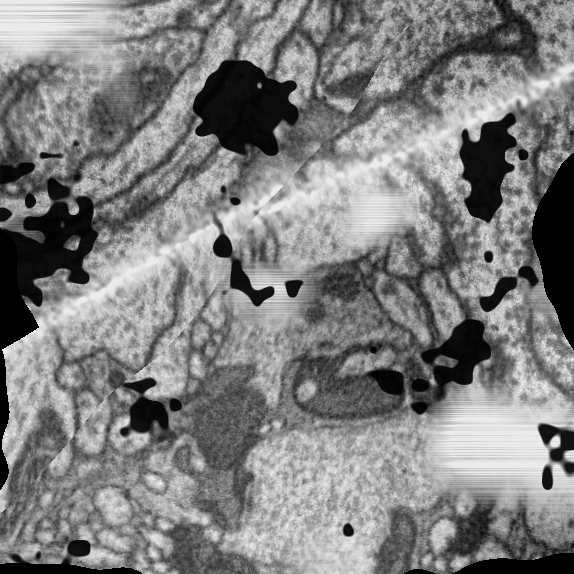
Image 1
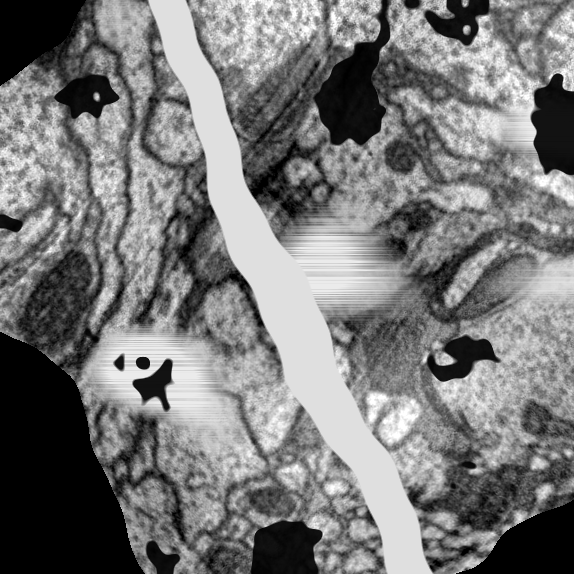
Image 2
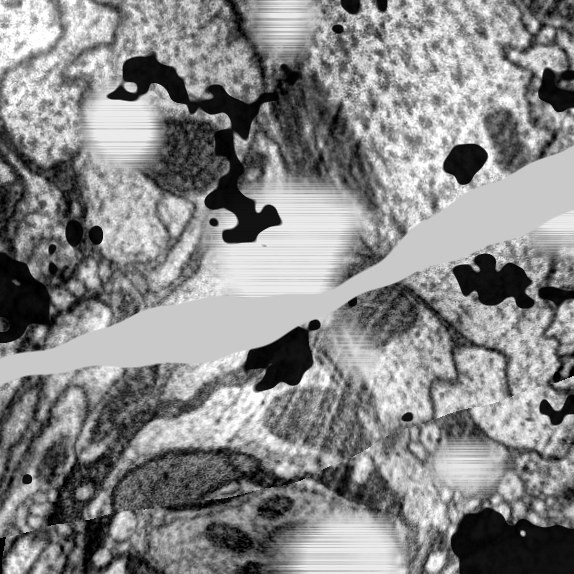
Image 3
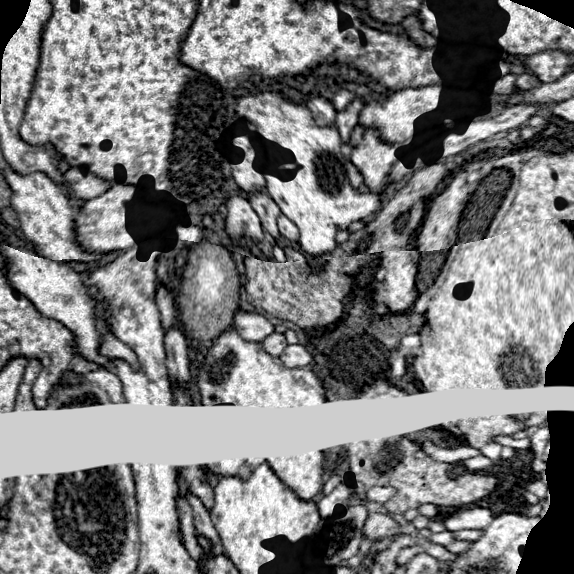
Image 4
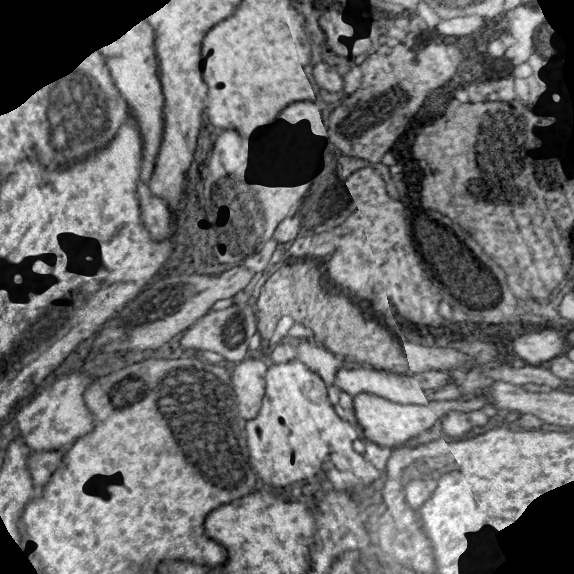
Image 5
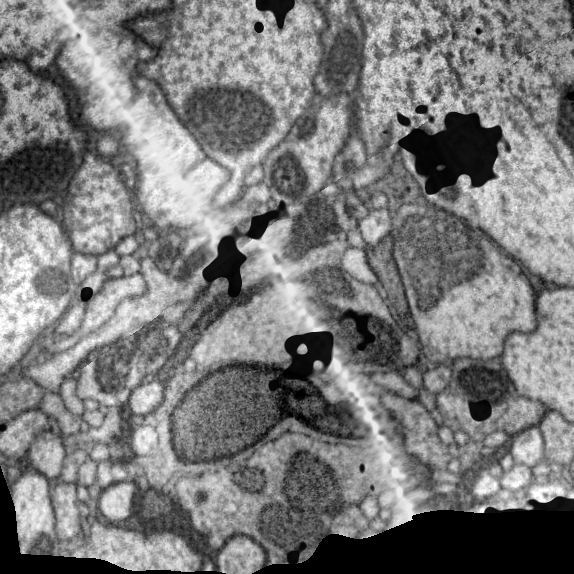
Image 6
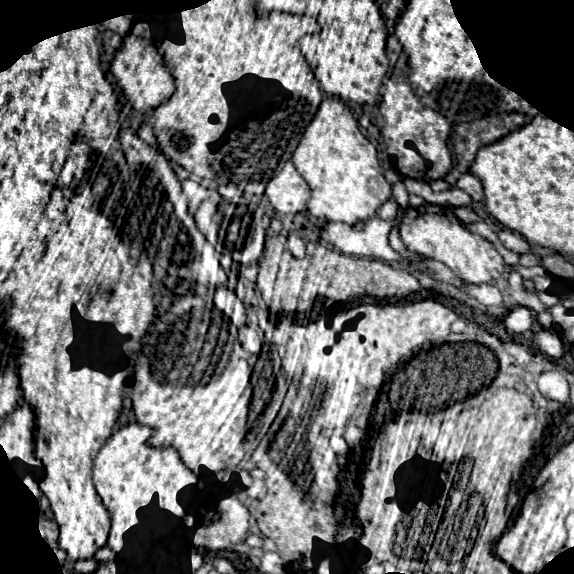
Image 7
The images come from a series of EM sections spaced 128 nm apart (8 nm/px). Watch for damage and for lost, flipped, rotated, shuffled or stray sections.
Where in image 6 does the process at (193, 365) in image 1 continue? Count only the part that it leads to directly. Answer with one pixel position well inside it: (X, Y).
(376, 226)

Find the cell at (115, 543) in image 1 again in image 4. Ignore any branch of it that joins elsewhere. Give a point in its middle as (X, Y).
(422, 569)

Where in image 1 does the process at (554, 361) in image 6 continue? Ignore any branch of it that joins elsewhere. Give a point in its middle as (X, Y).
(119, 320)

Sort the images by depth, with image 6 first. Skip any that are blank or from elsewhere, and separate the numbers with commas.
6, 3, 7, 5, 4, 2, 1

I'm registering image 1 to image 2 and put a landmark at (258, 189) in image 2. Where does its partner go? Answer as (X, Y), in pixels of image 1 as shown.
(289, 138)

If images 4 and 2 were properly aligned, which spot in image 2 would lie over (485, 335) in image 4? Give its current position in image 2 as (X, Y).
(499, 370)

